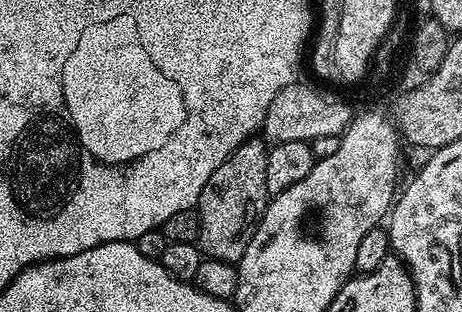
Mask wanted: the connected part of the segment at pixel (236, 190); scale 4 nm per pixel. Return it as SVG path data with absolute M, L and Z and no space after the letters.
M253 137L247 139L218 169L214 169L214 174L210 176L210 181L206 181L206 189L202 189L202 197L198 204L200 213L200 248L201 256L227 263L239 264L240 259L246 253L246 245L250 245L250 237L258 229L260 219L264 215L264 210L268 208L270 196L266 185L266 161L268 160L269 144L263 138Z

